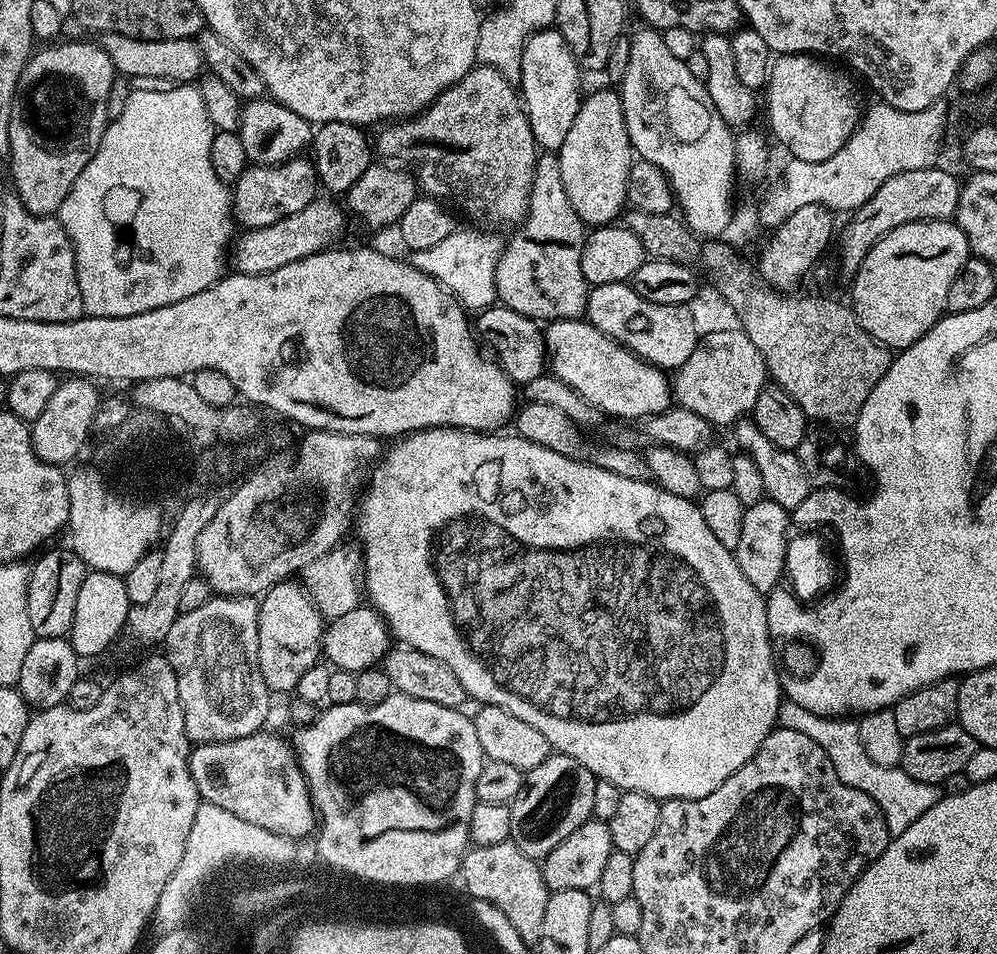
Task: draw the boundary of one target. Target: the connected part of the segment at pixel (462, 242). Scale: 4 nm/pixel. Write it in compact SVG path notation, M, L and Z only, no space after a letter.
M457 230L442 238L442 242L437 242L435 246L411 253L410 263L451 292L465 310L483 310L497 303L496 267L501 247L501 241L496 241L488 232Z

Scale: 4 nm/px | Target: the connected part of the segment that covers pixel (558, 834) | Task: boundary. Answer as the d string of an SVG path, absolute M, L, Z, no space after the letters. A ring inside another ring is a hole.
M550 754L542 766L534 766L524 778L522 790L511 802L510 839L534 861L543 861L554 846L566 842L578 826L593 819L597 778L582 762L563 754Z

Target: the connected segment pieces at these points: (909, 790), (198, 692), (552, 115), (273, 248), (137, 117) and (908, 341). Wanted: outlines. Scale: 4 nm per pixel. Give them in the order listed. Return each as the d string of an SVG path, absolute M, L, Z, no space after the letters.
M788 700L781 703L778 722L781 727L796 730L806 738L813 739L830 758L831 765L834 766L834 770L842 782L856 790L861 790L864 794L869 794L870 798L874 798L886 818L887 830L891 837L906 830L930 806L940 800L942 790L939 785L918 782L910 778L899 766L880 767L877 763L870 761L866 750L862 747L862 740L858 733L858 722L853 719L818 716L812 711L806 710L805 707L798 706Z
M216 594L206 602L206 606L198 606L198 610L180 612L170 627L162 648L177 676L178 695L185 712L185 730L193 745L246 738L267 725L264 723L268 720L270 693L258 666L259 613L260 605L255 596Z
M555 27L543 28L528 39L522 50L522 70L518 81L518 91L522 97L524 112L528 115L530 130L537 145L545 152L559 153L566 134L578 114L582 91L580 92L580 63L574 58L566 38Z
M317 198L311 200L298 214L290 214L282 218L282 222L274 222L274 226L262 226L241 231L234 240L234 256L236 252L235 271L242 274L266 274L270 270L278 270L278 266L290 266L290 262L298 262L315 252L323 252L335 245L336 240L344 232L343 207L335 204L335 199Z
M195 83L164 87L140 86L137 92L136 89L129 91L122 114L109 119L98 150L90 158L86 170L78 174L78 182L70 186L70 194L66 194L66 202L62 202L58 213L59 222L74 246L78 290L82 294L87 315L126 318L134 314L146 314L146 310L158 310L162 306L182 302L182 298L194 298L194 294L202 294L202 290L206 290L220 279L225 271L224 255L227 252L229 255L238 225L232 214L232 192L229 185L218 178L212 165L212 143L216 134L217 131L210 122L210 114L206 114L206 102L202 102L202 94Z
M919 220L890 230L866 254L850 281L850 307L858 322L879 344L889 350L908 348L926 334L946 312L946 293L950 291L958 270L970 259L966 234L952 220Z

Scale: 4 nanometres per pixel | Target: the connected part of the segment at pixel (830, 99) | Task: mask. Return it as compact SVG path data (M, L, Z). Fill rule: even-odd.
M785 52L770 64L766 93L771 135L776 135L802 162L826 162L830 154L838 154L860 123L862 103L856 97L853 77L843 76L828 64L831 63L802 52Z

